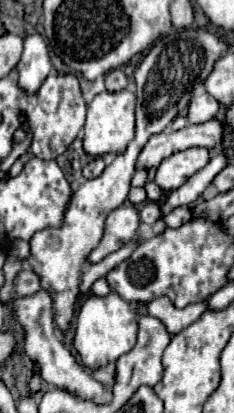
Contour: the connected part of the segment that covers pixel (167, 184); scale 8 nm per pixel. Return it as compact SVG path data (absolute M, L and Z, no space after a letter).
M188 148L164 158L156 170L154 182L164 190L172 192L180 188L190 176L202 170L210 160L208 148Z

